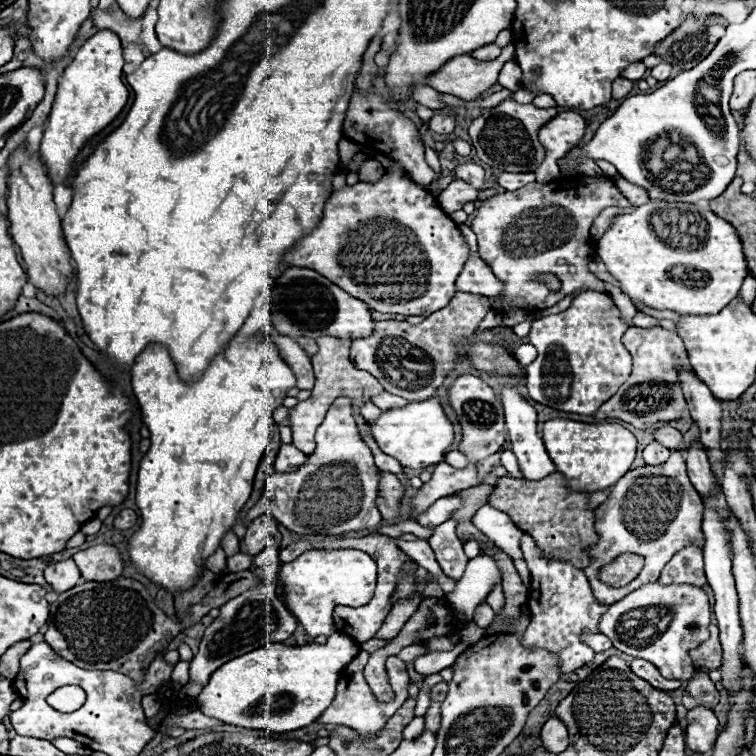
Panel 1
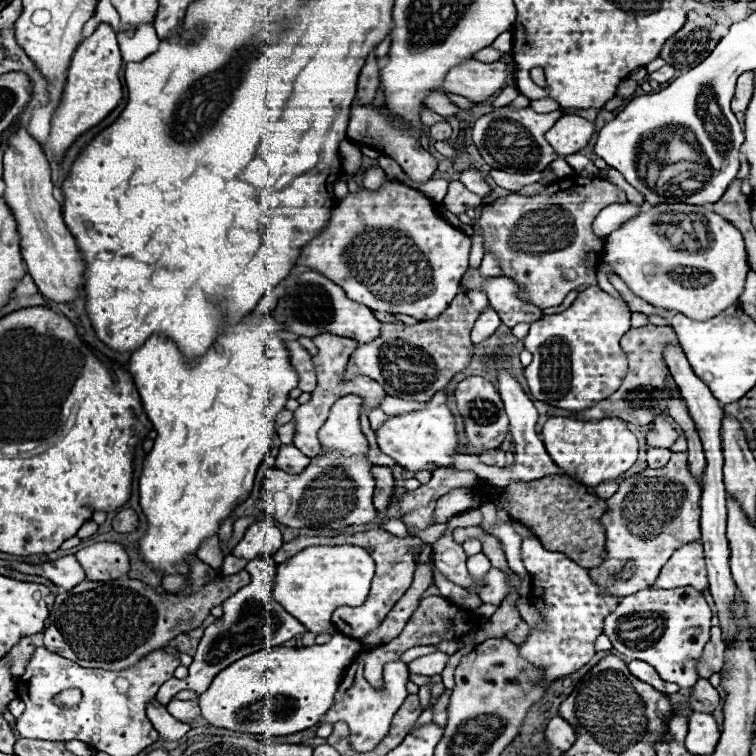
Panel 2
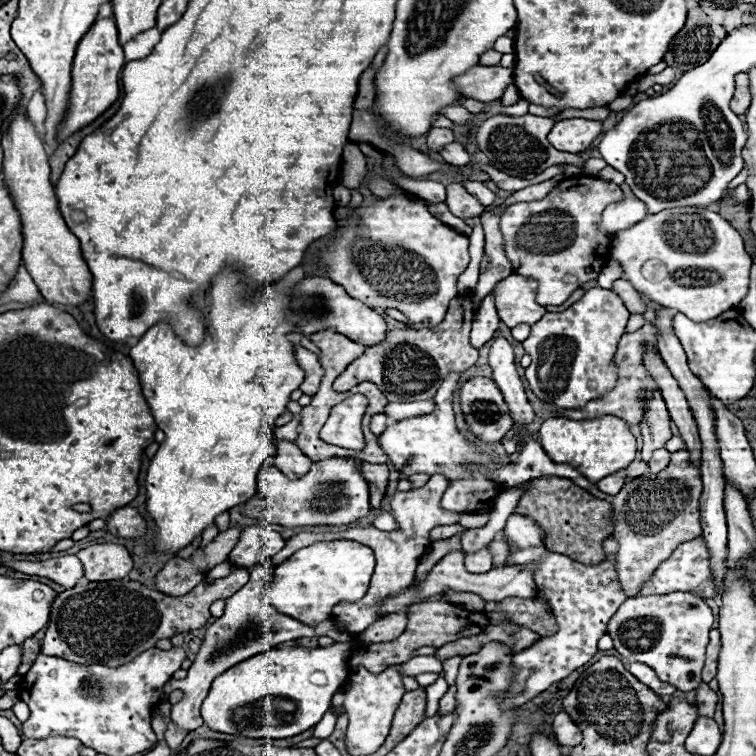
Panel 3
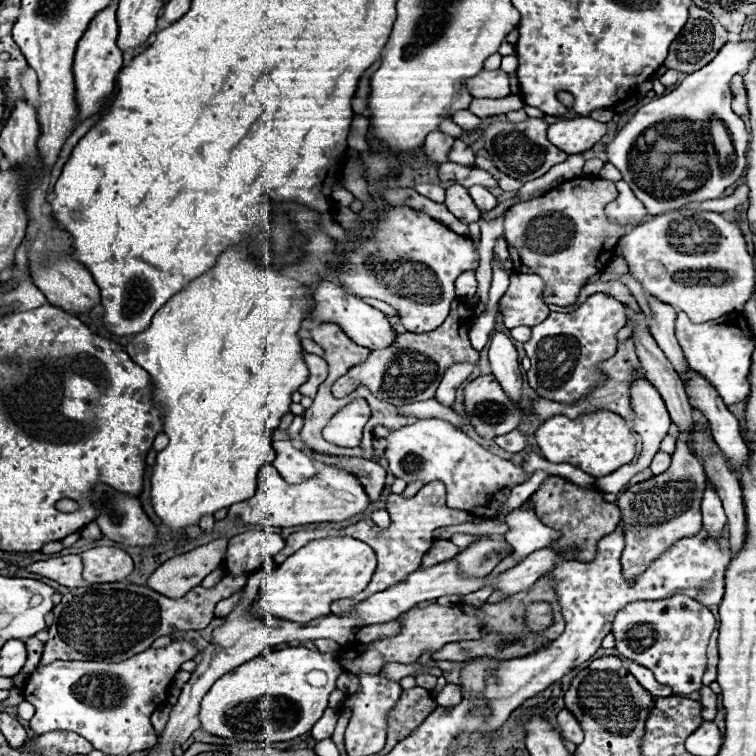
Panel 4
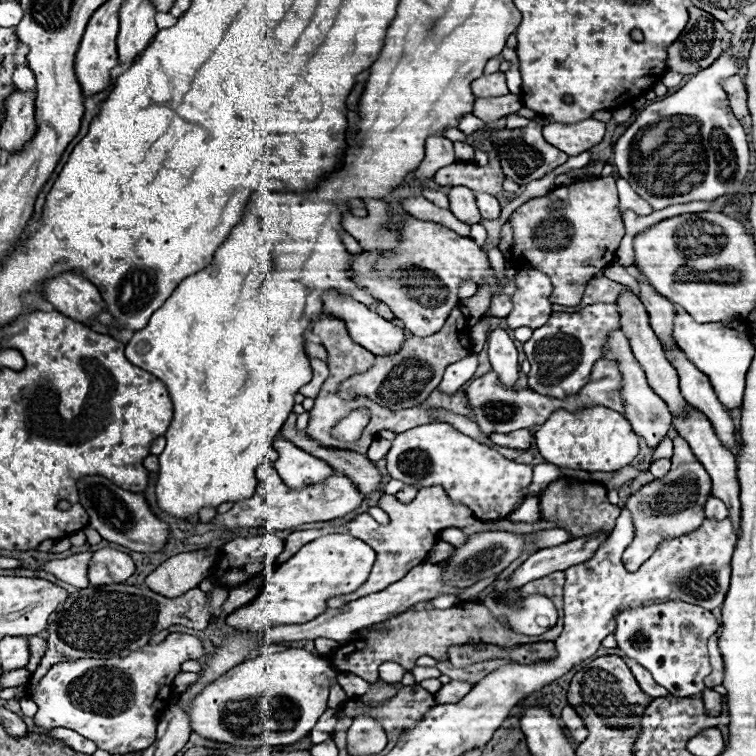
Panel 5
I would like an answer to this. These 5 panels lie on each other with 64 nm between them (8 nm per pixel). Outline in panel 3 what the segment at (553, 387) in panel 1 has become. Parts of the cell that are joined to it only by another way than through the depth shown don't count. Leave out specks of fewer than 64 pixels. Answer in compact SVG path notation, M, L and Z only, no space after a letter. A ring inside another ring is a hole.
M590 288L586 294L574 302L568 310L550 314L546 312L538 324L532 324L532 332L526 338L526 352L532 356L532 364L526 368L526 380L532 392L542 400L550 402L558 408L582 408L590 400L596 400L610 392L618 380L618 366L614 362L614 354L618 348L618 340L622 338L630 312L624 302L610 290Z

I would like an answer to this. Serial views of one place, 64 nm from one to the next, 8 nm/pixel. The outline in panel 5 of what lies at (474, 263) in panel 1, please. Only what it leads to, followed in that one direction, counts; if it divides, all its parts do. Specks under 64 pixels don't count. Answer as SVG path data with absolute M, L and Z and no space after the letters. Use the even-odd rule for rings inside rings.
M520 270L514 278L516 292L510 296L512 312L506 316L508 328L540 328L548 322L550 310L550 290L552 284L546 274L538 270Z

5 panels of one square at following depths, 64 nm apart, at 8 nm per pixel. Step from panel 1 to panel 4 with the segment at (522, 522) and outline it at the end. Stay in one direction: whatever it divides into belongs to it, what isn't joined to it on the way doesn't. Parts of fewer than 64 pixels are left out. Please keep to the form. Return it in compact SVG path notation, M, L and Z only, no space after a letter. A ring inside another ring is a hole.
M558 476L546 478L540 484L540 488L528 498L528 504L546 526L560 532L560 538L556 542L552 542L550 548L560 550L560 552L566 552L566 548L570 548L570 552L578 552L576 560L580 560L580 562L592 562L596 558L598 540L604 538L606 534L612 534L620 522L618 520L620 512L618 512L616 504L606 502L594 490L580 488Z

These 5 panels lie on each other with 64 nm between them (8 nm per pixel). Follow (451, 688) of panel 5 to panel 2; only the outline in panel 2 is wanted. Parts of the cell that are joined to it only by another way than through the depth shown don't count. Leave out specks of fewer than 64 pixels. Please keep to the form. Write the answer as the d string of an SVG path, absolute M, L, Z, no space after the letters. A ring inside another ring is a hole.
M446 688L440 696L438 696L438 700L436 700L436 704L434 704L434 708L432 708L432 722L436 724L436 726L444 726L444 722L446 722L446 704L448 704L448 700L450 700L450 688Z

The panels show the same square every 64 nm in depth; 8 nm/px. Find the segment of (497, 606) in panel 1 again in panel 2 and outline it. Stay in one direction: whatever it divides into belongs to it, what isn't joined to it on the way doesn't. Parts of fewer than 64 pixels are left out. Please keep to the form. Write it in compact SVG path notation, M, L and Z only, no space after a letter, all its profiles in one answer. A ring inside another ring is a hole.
M492 568L488 572L488 576L486 576L486 586L480 590L480 598L486 604L500 606L502 600L504 600L504 596L506 596L506 592L510 592L510 588L512 588L512 584L504 576L504 572L498 570L498 568Z

